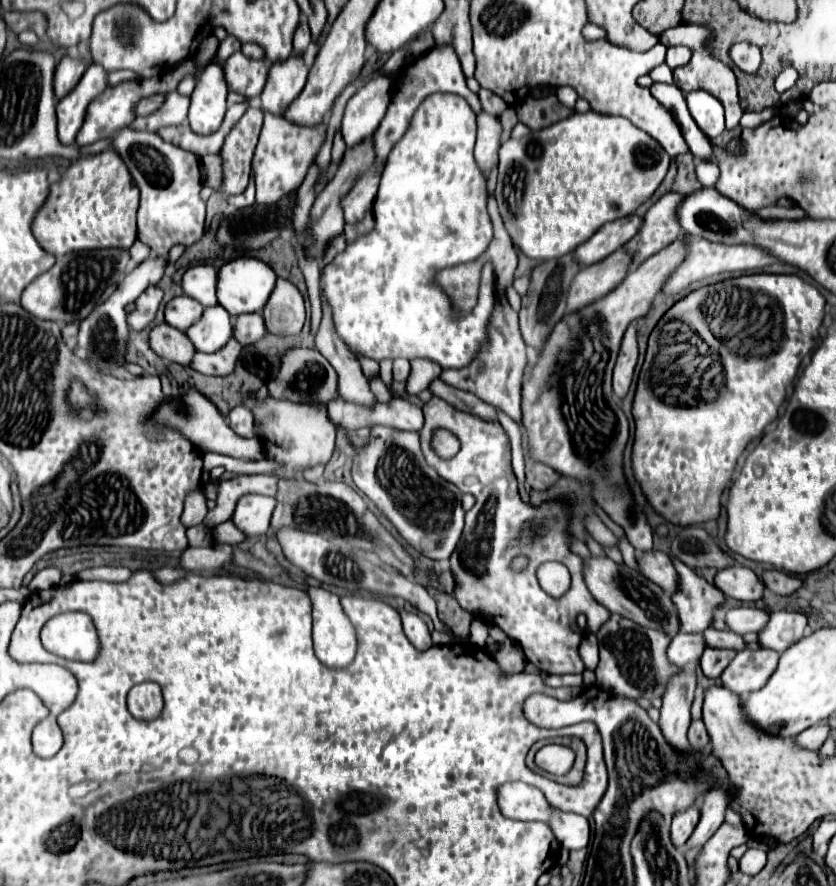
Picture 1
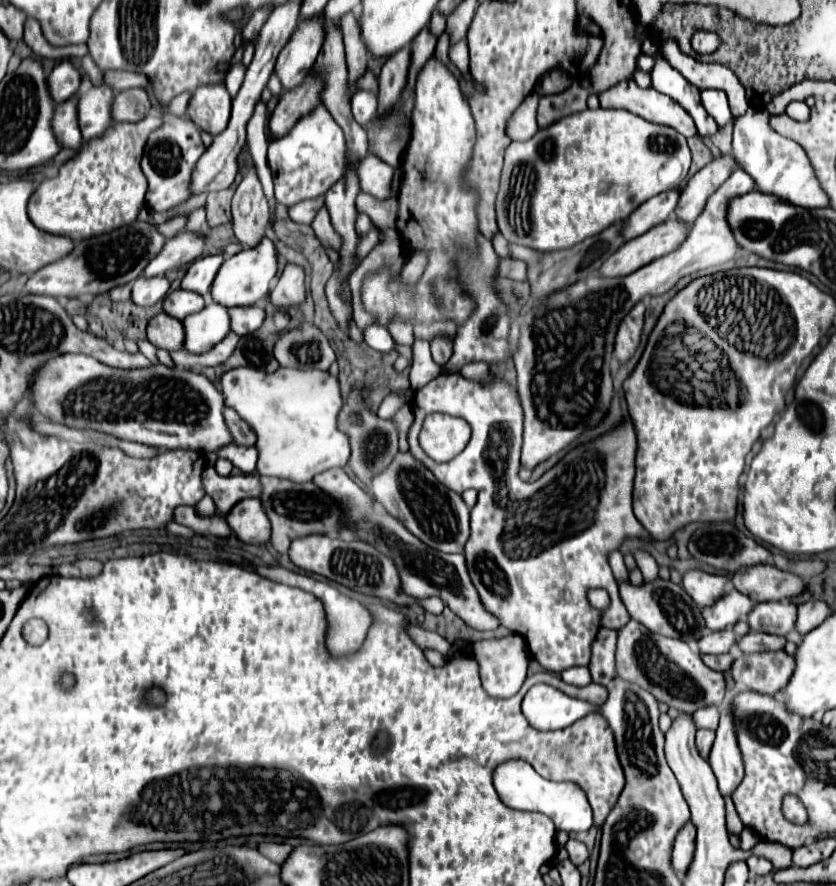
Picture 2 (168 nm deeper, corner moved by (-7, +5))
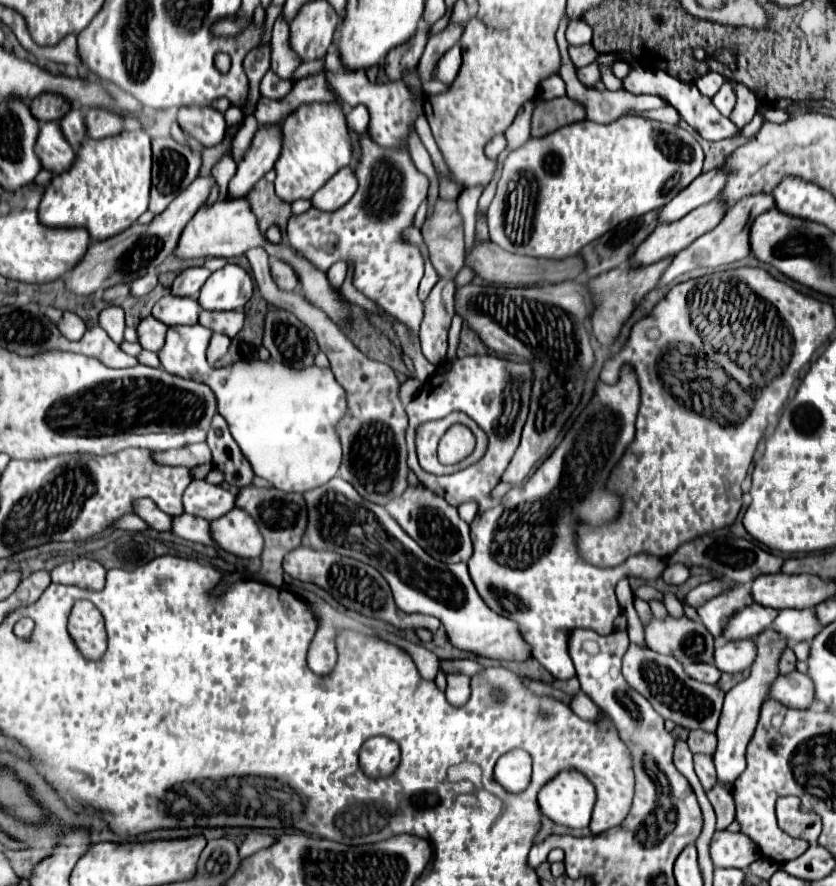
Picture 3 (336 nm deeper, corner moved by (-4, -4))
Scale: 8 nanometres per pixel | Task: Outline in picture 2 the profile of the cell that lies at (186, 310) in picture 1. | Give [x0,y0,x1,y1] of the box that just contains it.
[163,290,205,320]

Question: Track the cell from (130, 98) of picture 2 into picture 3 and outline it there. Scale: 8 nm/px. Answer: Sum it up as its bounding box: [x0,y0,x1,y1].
[86,109,126,139]

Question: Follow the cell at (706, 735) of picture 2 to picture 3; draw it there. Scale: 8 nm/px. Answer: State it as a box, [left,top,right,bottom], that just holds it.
[694,753,718,791]

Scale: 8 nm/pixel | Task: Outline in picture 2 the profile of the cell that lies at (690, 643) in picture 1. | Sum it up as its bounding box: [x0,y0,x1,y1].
[699,630,737,654]

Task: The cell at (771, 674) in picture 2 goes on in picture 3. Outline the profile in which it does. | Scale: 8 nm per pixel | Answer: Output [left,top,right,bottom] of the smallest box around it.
[768,671,812,709]

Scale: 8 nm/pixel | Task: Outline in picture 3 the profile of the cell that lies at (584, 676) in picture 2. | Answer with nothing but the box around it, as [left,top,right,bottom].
[570,691,598,719]

